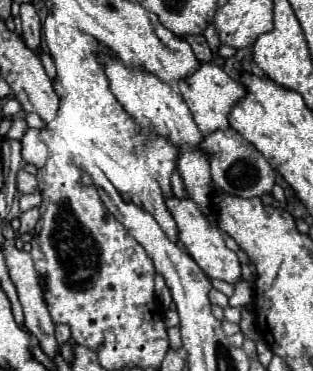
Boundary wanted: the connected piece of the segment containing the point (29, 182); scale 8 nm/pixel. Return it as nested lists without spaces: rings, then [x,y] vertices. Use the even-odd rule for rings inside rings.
[[[20,168],[20,170],[18,170],[18,192],[20,192],[20,194],[30,194],[30,192],[34,192],[36,188],[38,188],[36,178],[34,178],[32,174],[28,174],[24,168]]]

